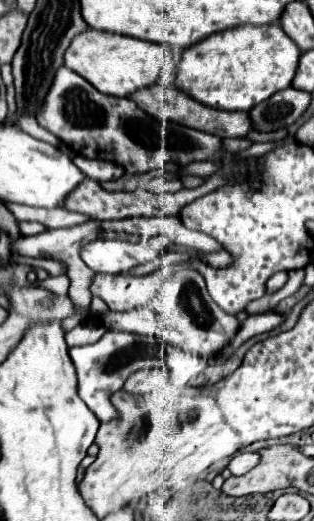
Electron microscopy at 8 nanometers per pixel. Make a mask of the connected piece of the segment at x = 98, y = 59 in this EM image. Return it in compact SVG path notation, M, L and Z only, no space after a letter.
M89 28L81 36L73 38L71 48L65 52L65 66L81 74L89 80L99 92L109 96L127 98L141 88L149 88L159 84L163 70L175 70L179 66L181 54L171 50L169 46L161 46L157 42L145 42L131 36L111 34Z

